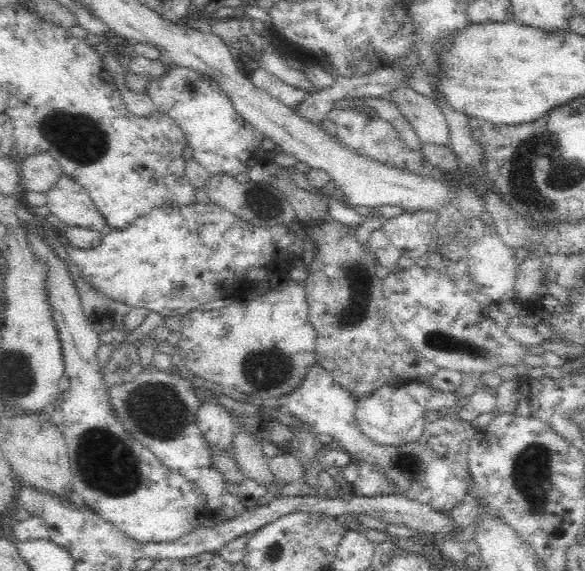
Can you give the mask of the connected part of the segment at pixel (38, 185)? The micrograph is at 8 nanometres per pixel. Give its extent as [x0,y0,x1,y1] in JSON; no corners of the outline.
[18,152,63,192]

